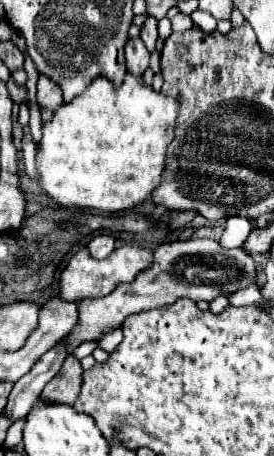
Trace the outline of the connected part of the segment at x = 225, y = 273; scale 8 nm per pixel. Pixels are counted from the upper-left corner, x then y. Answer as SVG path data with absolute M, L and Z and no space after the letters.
M201 238L167 242L155 250L153 266L149 270L139 272L139 276L133 282L119 284L115 292L111 292L105 298L81 300L79 322L63 342L71 342L73 352L73 348L77 348L81 342L95 340L105 332L111 332L113 328L123 324L123 320L129 314L167 306L179 298L189 298L193 302L199 300L211 302L217 296L231 296L255 282L257 282L255 260L241 248L227 250L215 240L201 240Z

